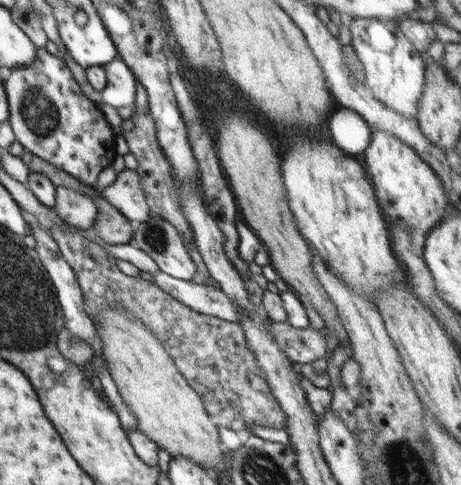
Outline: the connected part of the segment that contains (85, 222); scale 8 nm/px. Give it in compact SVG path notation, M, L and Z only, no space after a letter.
M65 186L56 187L55 204L52 207L66 226L88 230L92 228L98 208L91 196Z

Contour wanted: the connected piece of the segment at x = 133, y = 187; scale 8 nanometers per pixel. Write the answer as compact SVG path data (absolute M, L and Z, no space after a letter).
M125 168L118 173L116 181L108 187L99 187L97 182L90 184L89 187L112 203L135 226L152 216L139 181L139 174L134 168Z

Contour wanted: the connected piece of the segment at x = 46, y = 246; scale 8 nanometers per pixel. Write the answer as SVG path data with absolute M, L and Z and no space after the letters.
M23 210L22 212L24 220L28 226L28 231L36 240L35 252L37 253L37 257L42 262L42 265L44 266L48 276L50 276L50 279L52 279L52 285L54 286L55 293L57 294L59 303L61 304L61 314L65 322L64 328L70 331L72 335L82 338L82 340L85 340L90 346L92 346L91 339L95 338L97 333L95 331L94 323L85 311L83 293L81 292L72 268L63 259L63 255L59 251L57 243L51 240L46 229L38 223L38 219L36 219L36 217L31 213L27 213Z

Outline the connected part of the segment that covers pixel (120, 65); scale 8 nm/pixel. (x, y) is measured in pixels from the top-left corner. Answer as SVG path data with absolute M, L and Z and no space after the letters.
M117 58L103 66L107 76L106 86L101 90L103 102L117 108L133 106L136 96L136 79L130 68Z

